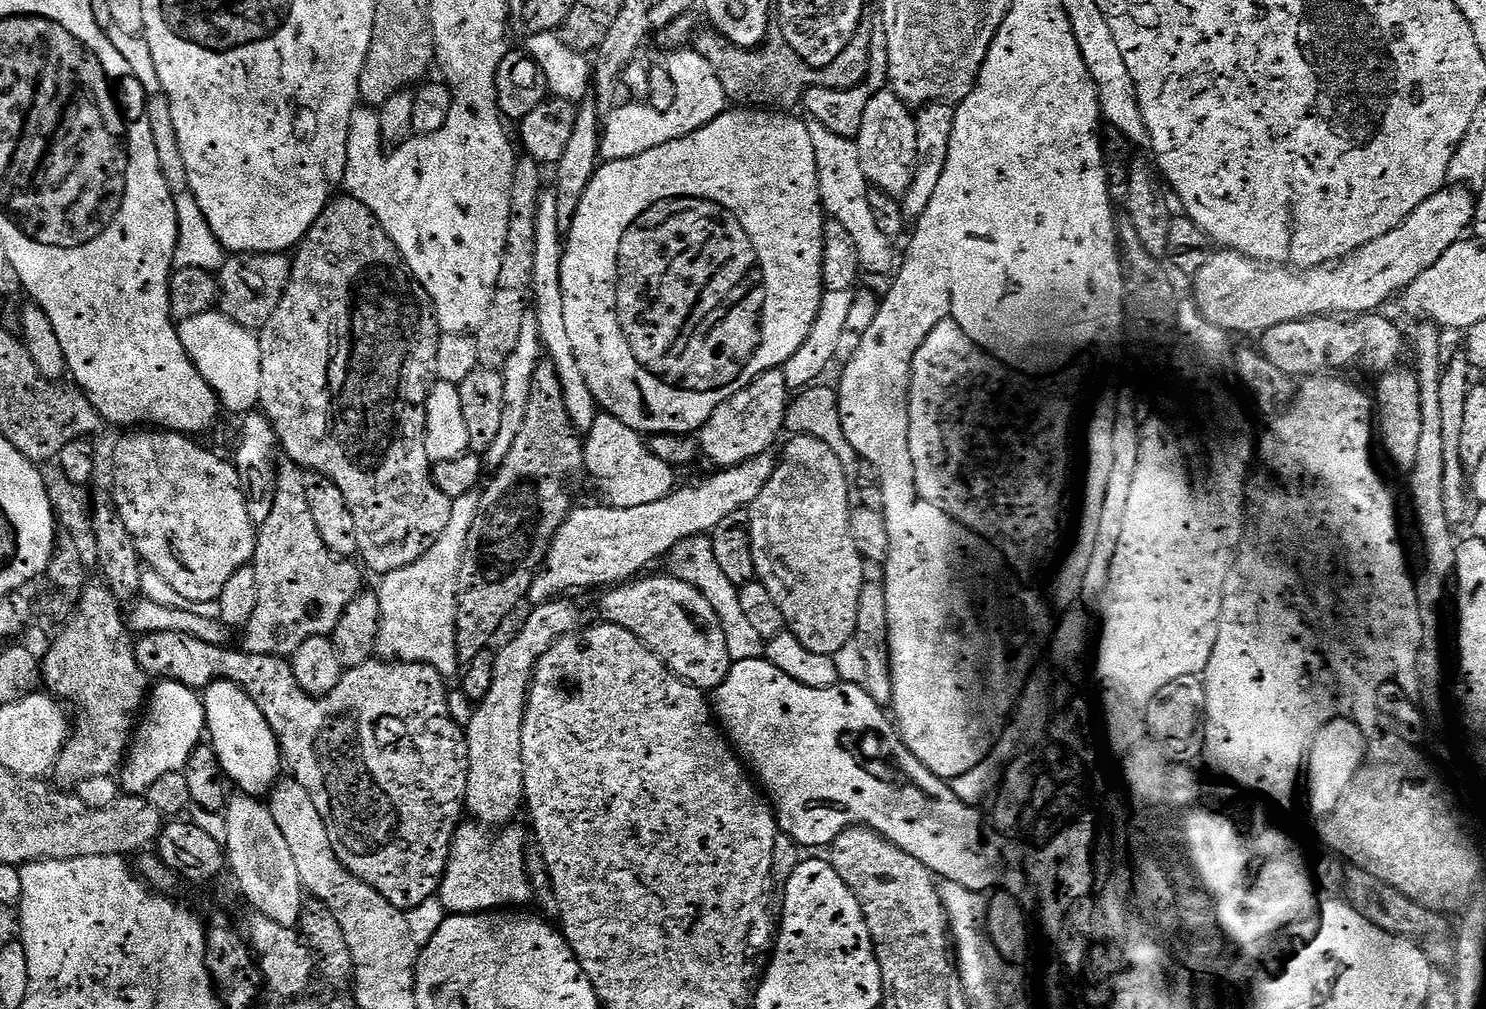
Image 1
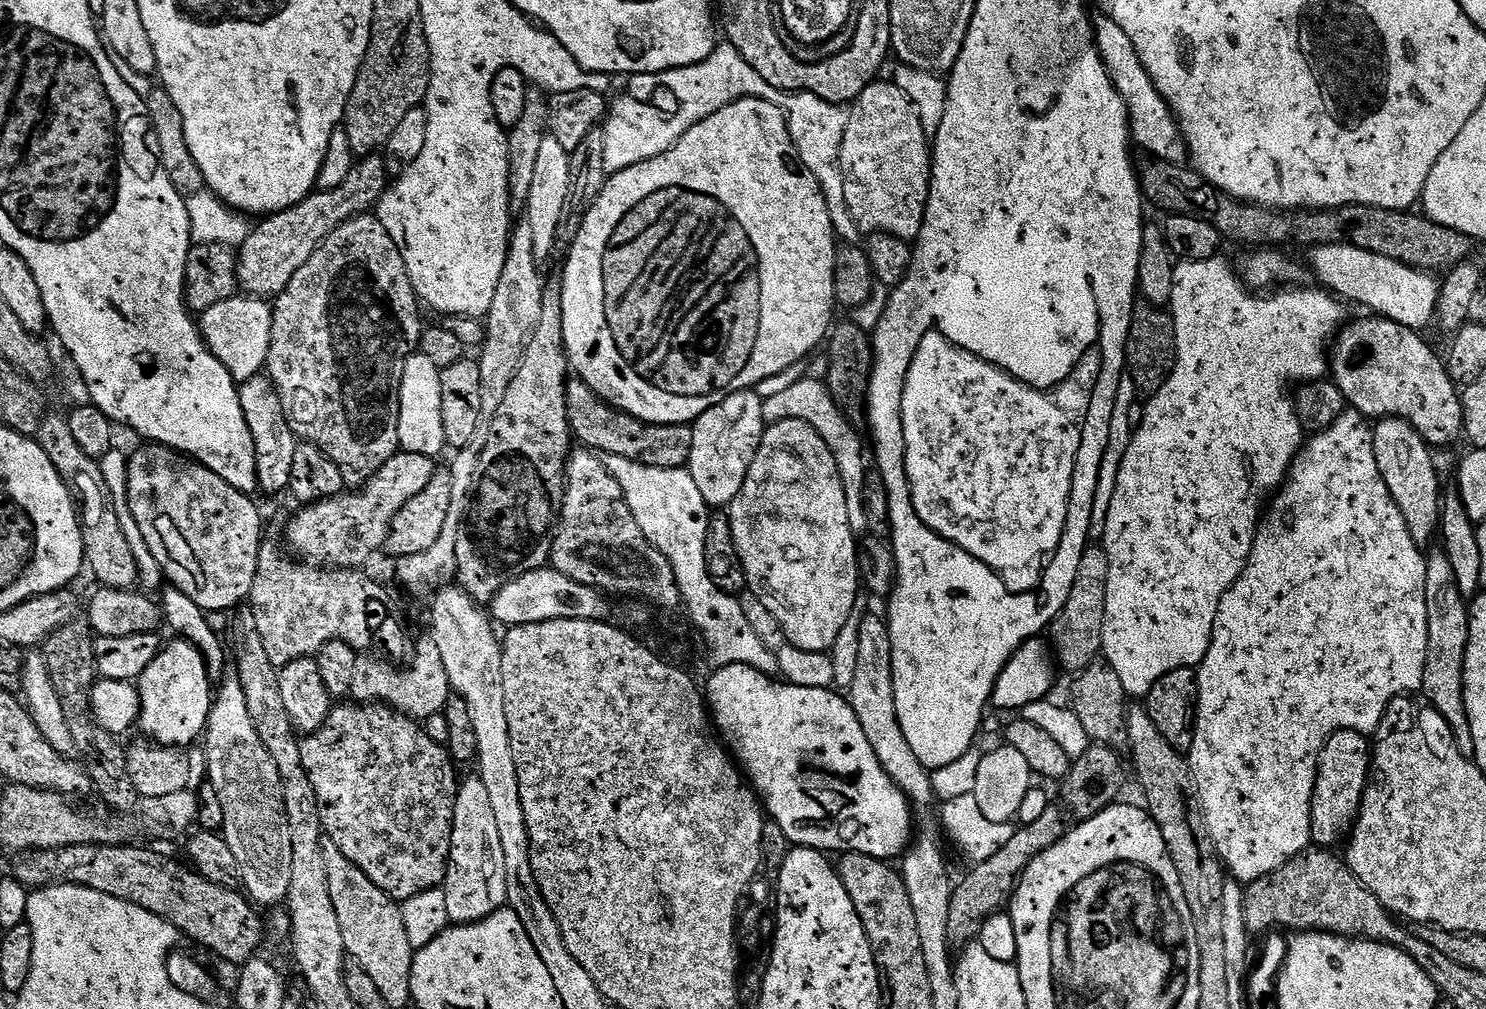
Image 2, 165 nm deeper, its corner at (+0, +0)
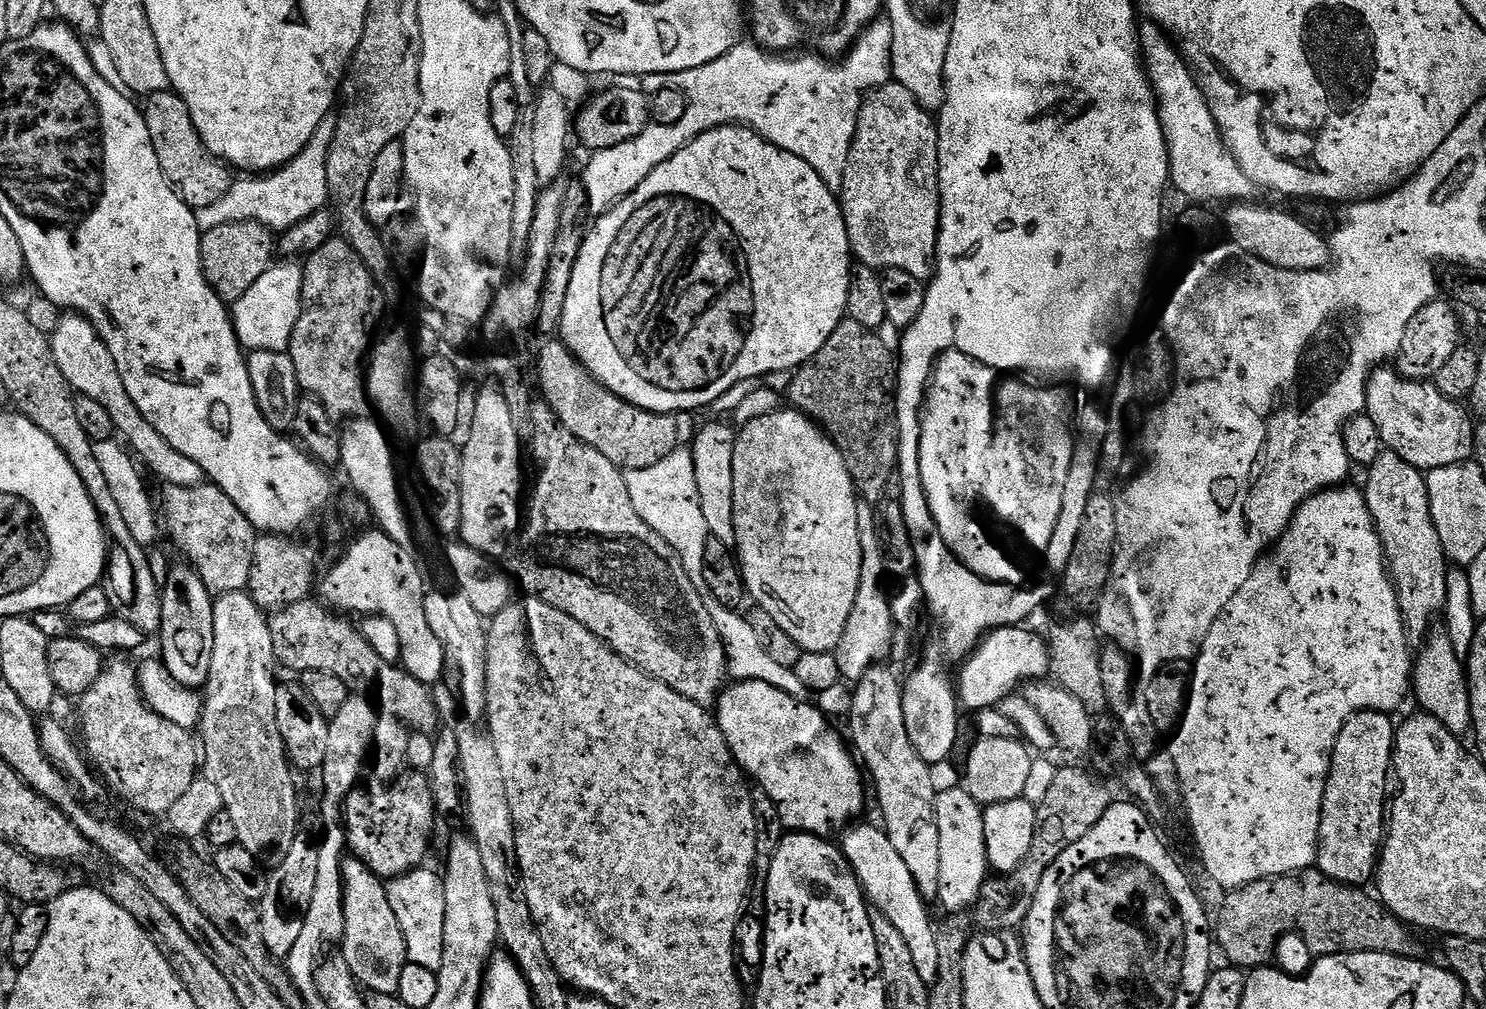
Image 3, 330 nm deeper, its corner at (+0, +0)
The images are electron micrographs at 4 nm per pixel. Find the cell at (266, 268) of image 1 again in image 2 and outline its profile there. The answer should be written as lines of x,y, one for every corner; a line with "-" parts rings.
373,154
353,163
352,169
336,189
317,190
305,200
263,217
260,224
251,229
243,245
238,248
236,258
236,282
241,293
257,298
275,298
310,262
310,254
322,246
322,242
338,226
355,216
371,213
390,187
390,173
384,156

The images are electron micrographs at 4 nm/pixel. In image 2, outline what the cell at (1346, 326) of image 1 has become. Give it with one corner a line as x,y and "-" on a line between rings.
1379,314
1365,315
1365,320
1345,323
1330,348
1330,376
1342,390
1345,401
1366,418
1396,416
1410,422
1414,430
1433,449
1461,439
1464,430
1462,396
1458,386
1450,378
1447,363
1423,340
1421,333

